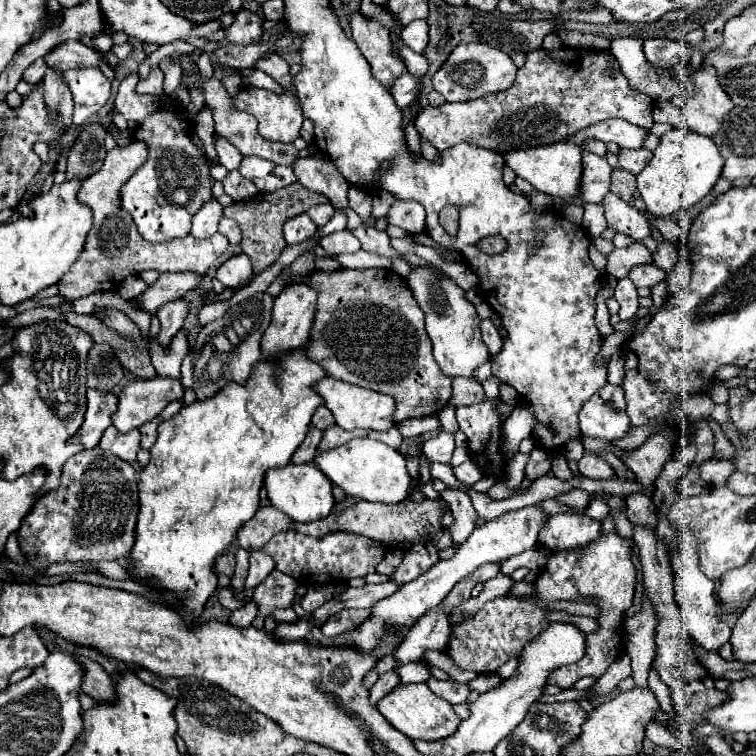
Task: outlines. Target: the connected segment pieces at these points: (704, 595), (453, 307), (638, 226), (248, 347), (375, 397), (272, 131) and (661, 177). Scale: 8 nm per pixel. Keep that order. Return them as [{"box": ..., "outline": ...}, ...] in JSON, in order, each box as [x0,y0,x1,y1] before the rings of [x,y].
[{"box":[672,532,730,652],"outline":[[[680,532],[678,534],[678,556],[676,560],[672,562],[672,568],[676,572],[676,604],[680,608],[680,616],[684,618],[684,624],[686,624],[686,630],[688,634],[706,650],[712,650],[716,652],[720,646],[724,646],[728,640],[730,640],[730,628],[720,622],[716,618],[716,582],[708,580],[700,568],[698,568],[698,558],[696,558],[696,538],[690,534],[690,532]]]},{"box":[406,266,490,378],"outline":[[[420,266],[410,272],[406,282],[420,308],[426,312],[426,332],[432,340],[432,352],[442,372],[450,378],[474,378],[474,370],[488,362],[490,354],[482,340],[480,316],[476,308],[464,298],[464,290],[458,288],[450,278],[444,278],[442,274],[426,266]]]},{"box":[602,192,652,242],"outline":[[[610,192],[602,200],[602,204],[604,204],[604,210],[606,210],[608,226],[612,226],[614,230],[618,230],[618,232],[622,232],[622,234],[626,234],[626,236],[630,236],[632,240],[638,240],[638,242],[652,236],[646,216],[640,210],[628,206],[616,194]]]},{"box":[182,292,274,398],"outline":[[[258,292],[232,306],[220,320],[206,324],[198,334],[196,344],[190,348],[190,354],[182,362],[184,388],[194,388],[198,398],[210,398],[230,380],[244,384],[252,372],[252,366],[262,358],[260,340],[270,324],[272,304],[274,298],[268,292]]]},{"box":[316,378,396,432],"outline":[[[324,378],[316,384],[316,392],[324,398],[326,406],[336,418],[336,424],[344,430],[354,430],[354,428],[368,428],[368,430],[380,430],[386,432],[394,428],[394,412],[396,412],[396,400],[388,394],[380,394],[374,390],[364,390],[354,384],[336,380],[336,378]]]},{"box":[234,88,304,142],"outline":[[[244,88],[234,106],[252,114],[258,120],[258,132],[270,142],[294,142],[300,136],[304,122],[300,102],[292,90],[276,94],[266,88]]]},{"box":[636,128,724,216],"outline":[[[674,128],[660,138],[652,162],[636,176],[638,192],[648,212],[656,216],[676,216],[680,210],[688,210],[698,204],[714,188],[722,174],[722,166],[724,158],[708,136],[694,132],[682,134]]]}]

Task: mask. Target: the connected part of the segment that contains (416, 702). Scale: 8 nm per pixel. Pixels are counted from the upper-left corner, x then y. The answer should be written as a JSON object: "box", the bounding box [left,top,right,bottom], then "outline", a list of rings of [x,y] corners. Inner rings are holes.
{"box":[376,682,460,740],"outline":[[[418,682],[418,684],[400,684],[396,686],[390,694],[386,694],[380,704],[376,706],[380,710],[380,714],[402,734],[406,734],[410,740],[442,740],[446,736],[450,736],[452,732],[456,732],[456,728],[460,726],[460,716],[456,716],[452,704],[444,702],[444,698],[438,698],[436,694],[430,692],[426,682]]]}

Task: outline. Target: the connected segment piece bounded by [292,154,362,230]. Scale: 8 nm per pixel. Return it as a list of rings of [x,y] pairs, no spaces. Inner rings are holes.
[[[318,154],[312,158],[296,158],[292,170],[302,186],[326,194],[334,208],[346,210],[348,230],[356,230],[362,224],[360,216],[348,208],[348,198],[346,198],[348,182],[344,180],[344,176],[340,176],[340,172],[336,172],[336,166],[332,164],[332,160],[328,160],[328,156]]]

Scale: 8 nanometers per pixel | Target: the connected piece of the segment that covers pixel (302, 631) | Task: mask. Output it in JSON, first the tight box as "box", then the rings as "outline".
{"box":[274,618,310,640],"outline":[[[300,618],[296,624],[278,624],[274,636],[282,636],[282,640],[298,640],[306,638],[308,632],[310,632],[310,622],[306,618]]]}

